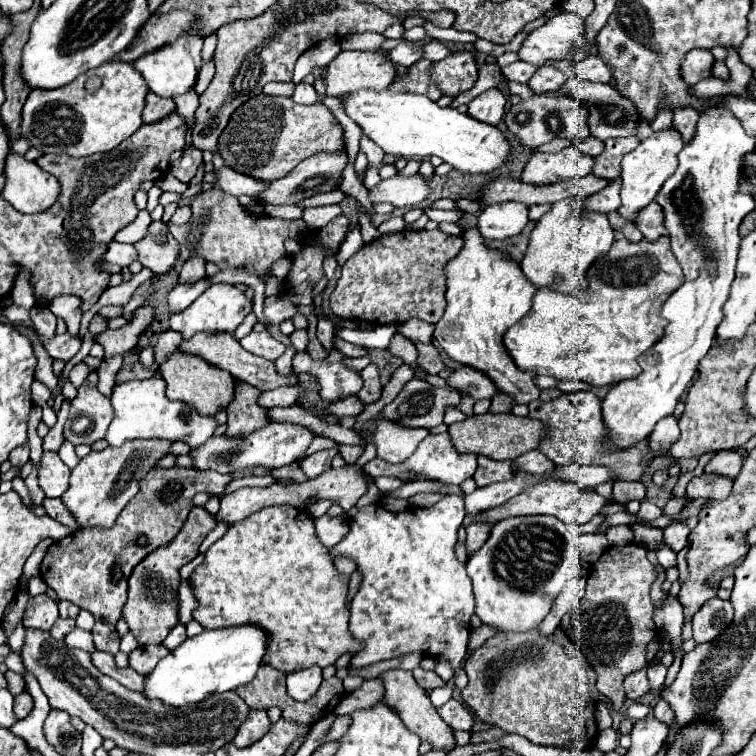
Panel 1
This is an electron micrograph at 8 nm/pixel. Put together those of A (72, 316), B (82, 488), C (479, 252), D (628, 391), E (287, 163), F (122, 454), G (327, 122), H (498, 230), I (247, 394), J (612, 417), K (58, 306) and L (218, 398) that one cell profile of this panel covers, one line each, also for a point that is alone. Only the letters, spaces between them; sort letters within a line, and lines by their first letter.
A K
B F
C
D J
E G
H
I
L

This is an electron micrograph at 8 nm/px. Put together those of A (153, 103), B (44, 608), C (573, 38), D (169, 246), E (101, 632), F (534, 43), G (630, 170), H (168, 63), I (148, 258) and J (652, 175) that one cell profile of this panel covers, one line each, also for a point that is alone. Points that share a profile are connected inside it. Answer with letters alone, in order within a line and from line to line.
A
B
C F
D I
E
G J
H

